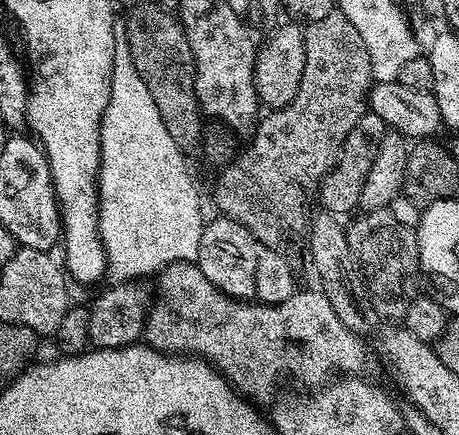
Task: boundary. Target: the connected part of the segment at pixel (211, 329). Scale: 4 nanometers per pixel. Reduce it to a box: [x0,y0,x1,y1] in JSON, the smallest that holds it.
[143,262,368,403]

